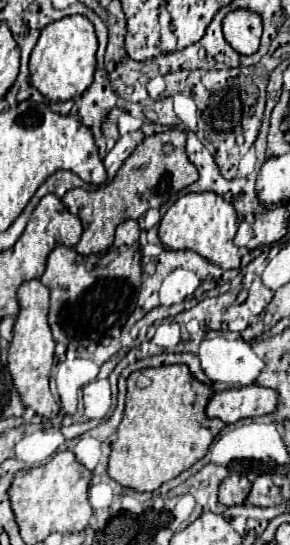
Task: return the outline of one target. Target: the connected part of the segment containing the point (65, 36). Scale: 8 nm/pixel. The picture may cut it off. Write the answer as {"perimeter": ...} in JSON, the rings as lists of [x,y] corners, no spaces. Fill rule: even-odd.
{"perimeter":[[[68,16],[62,20],[56,20],[48,24],[32,54],[30,54],[30,82],[32,86],[50,102],[66,102],[74,96],[80,96],[90,82],[94,80],[94,68],[96,68],[96,34],[94,26],[86,16]]]}

